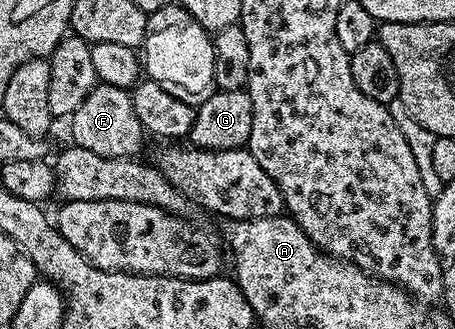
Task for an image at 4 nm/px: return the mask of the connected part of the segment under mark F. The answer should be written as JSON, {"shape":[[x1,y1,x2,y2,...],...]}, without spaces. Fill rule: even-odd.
{"shape":[[98,83,91,93,87,93,83,105,75,109,68,123,69,131,73,134,72,142,83,149,91,149,91,153,99,153,99,157,127,159,136,156,141,142,147,139,139,117,135,117,132,94,106,83]]}

